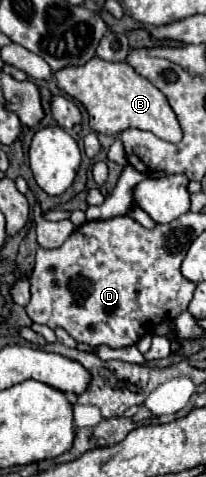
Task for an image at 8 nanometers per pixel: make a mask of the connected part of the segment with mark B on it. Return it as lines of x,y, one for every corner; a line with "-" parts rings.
91,58
85,66
63,68
55,72
55,82
71,98
79,100
89,112
89,126
101,134
121,134
127,128
153,132
161,140
179,142
183,130
175,112
171,110
165,94
157,90
147,78
139,76
127,62
107,62

